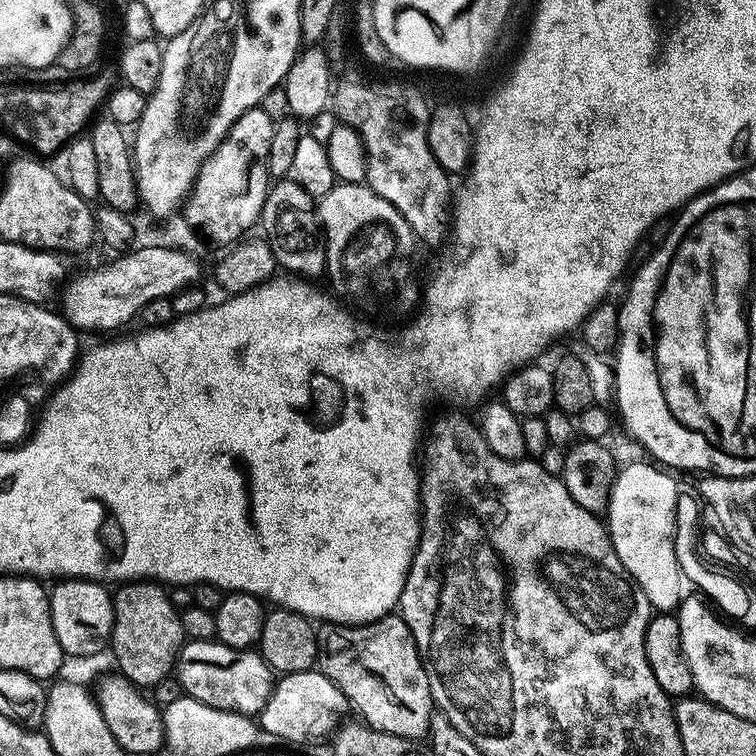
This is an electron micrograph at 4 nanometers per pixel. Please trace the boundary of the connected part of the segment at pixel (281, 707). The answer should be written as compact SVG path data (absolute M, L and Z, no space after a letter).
M319 670L289 672L273 683L266 706L258 713L258 723L269 737L289 740L292 744L308 744L311 740L331 737L342 723L344 711L349 711L348 699Z

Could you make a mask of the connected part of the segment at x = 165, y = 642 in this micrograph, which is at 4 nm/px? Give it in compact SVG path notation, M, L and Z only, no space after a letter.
M150 580L125 582L115 589L114 626L110 652L116 655L119 675L141 690L155 689L173 675L180 647L186 643L180 612L170 602L165 585Z

